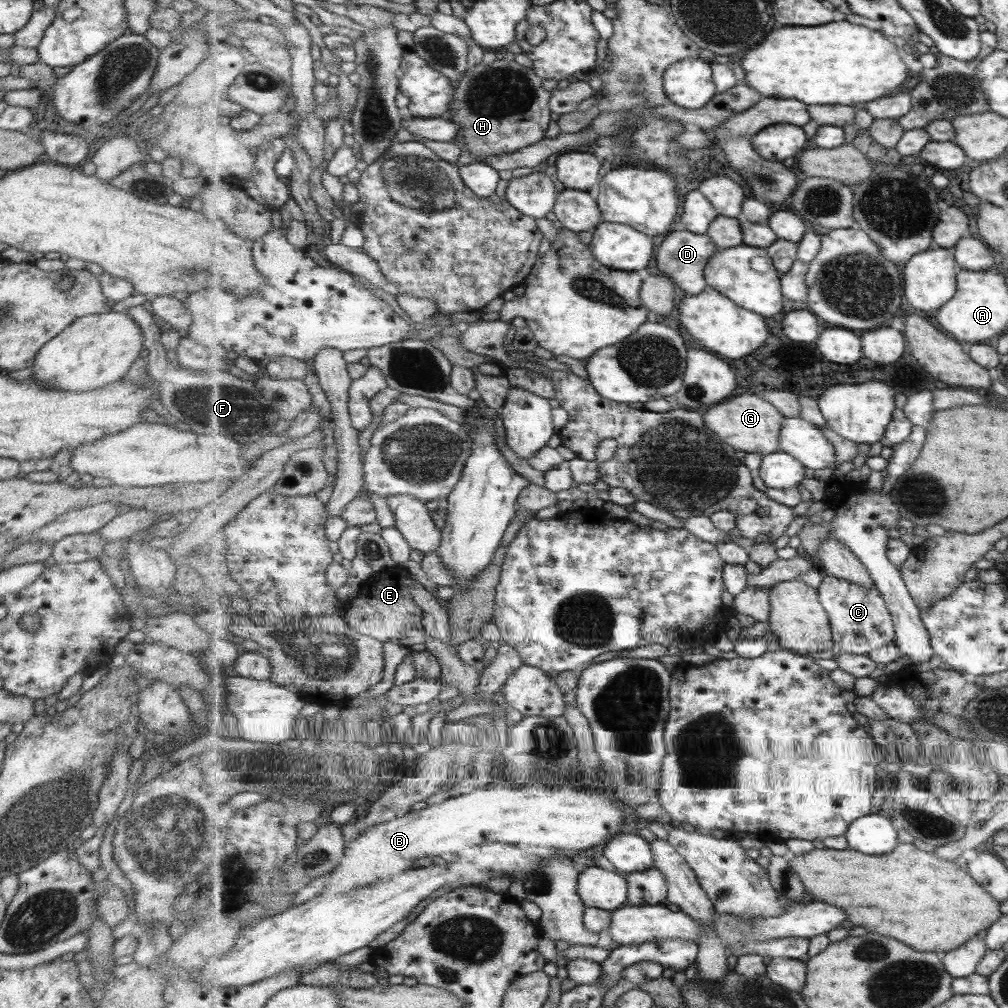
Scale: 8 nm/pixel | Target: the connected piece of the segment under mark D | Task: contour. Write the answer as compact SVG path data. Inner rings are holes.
M682 227L665 238L657 254L657 266L660 274L668 276L684 292L689 295L699 296L707 287L706 268L712 256L719 250L718 245L705 234L690 232Z

